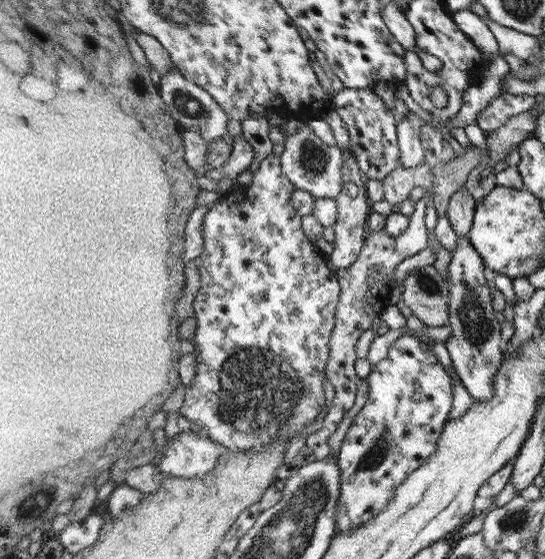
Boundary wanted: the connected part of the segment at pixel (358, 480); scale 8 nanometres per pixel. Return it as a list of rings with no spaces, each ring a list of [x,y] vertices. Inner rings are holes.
[[[414,332],[401,333],[393,340],[387,356],[374,365],[368,381],[368,395],[364,407],[354,417],[340,446],[337,464],[342,470],[342,483],[335,509],[335,535],[367,525],[377,513],[383,511],[397,487],[437,451],[439,437],[452,405],[452,383],[444,371],[439,357],[428,347],[428,340]]]

